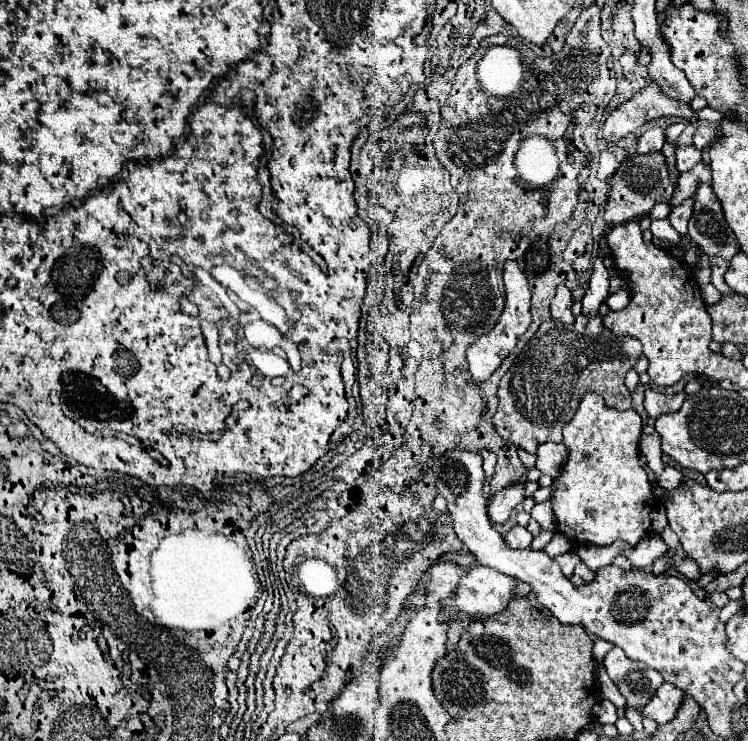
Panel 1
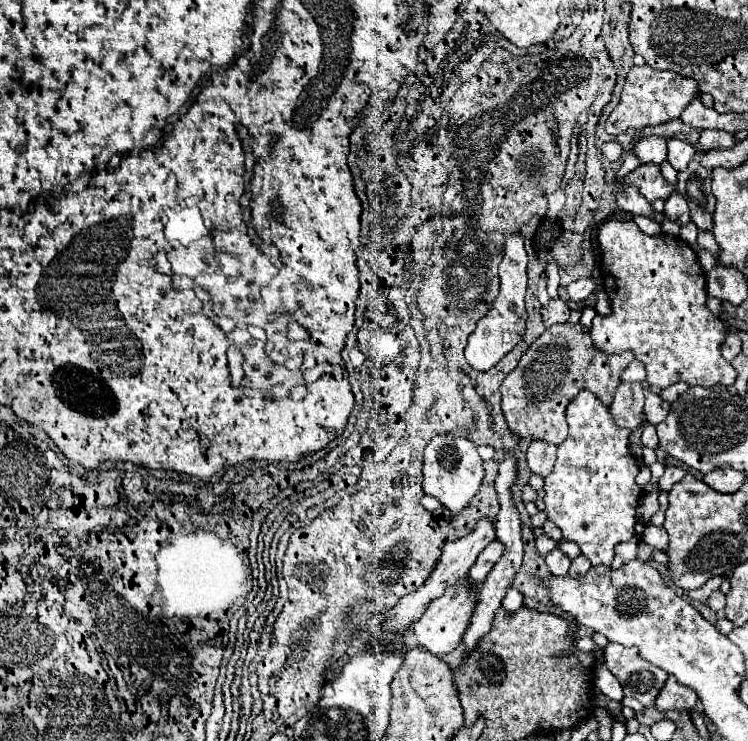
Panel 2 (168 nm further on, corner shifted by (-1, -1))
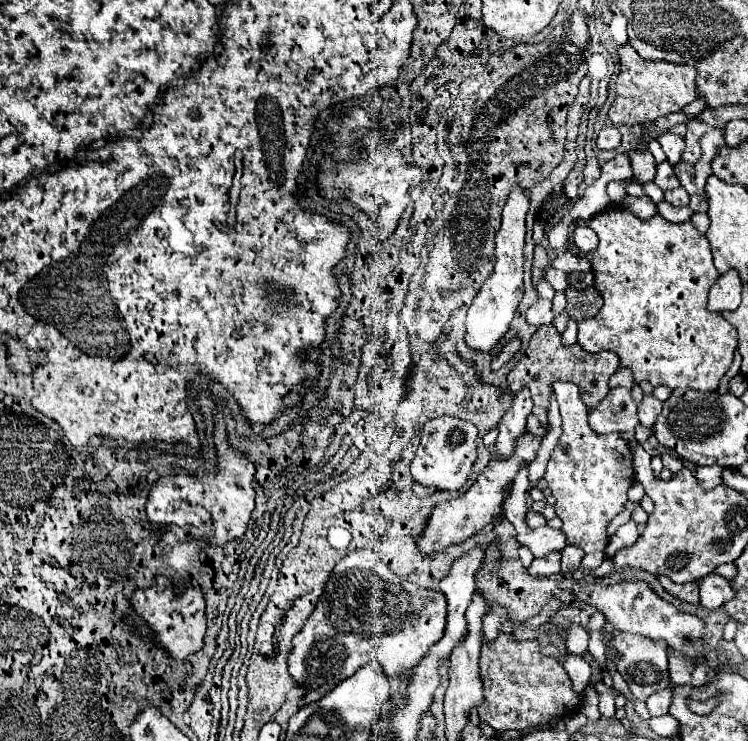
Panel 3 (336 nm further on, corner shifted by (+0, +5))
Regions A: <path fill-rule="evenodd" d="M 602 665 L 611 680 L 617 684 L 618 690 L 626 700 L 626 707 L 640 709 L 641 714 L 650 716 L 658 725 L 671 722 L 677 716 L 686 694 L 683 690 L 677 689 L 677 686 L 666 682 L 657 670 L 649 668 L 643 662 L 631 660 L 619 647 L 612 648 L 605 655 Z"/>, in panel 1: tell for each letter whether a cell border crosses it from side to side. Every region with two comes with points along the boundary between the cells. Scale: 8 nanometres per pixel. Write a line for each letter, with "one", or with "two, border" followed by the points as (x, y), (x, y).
A: two, border (665, 682), (652, 696), (640, 709)

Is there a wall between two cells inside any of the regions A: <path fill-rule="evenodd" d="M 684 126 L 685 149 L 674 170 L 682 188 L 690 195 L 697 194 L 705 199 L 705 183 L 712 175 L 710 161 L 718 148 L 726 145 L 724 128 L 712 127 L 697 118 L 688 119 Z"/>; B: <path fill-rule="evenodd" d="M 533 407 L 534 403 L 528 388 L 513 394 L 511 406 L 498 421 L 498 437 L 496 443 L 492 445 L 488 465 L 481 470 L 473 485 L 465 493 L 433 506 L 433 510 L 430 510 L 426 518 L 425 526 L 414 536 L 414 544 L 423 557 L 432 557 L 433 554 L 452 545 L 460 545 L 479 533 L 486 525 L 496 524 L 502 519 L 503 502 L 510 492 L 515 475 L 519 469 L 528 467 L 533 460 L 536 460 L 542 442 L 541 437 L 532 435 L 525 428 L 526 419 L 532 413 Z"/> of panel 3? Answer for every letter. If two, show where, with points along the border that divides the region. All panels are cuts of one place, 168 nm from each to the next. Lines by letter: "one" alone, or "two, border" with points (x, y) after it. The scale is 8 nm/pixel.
A: one
B: two, border (525, 430), (516, 438), (512, 451), (506, 456), (501, 456), (491, 451)

